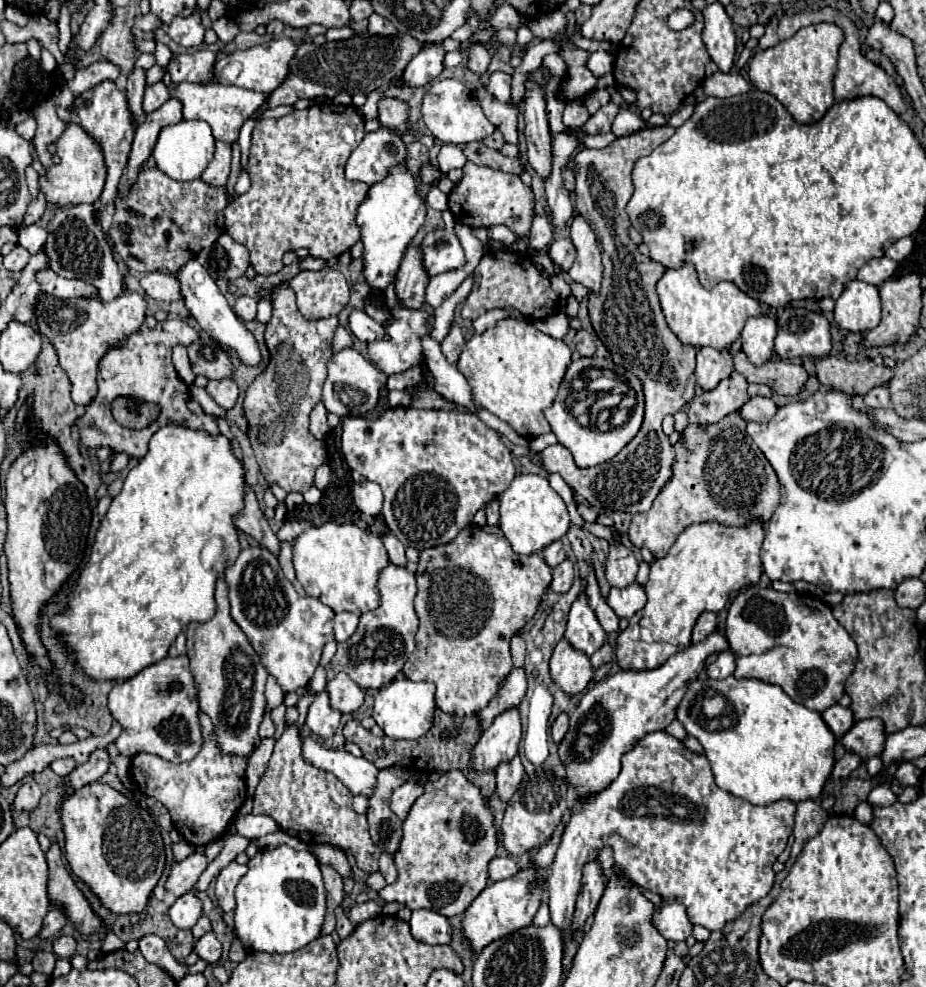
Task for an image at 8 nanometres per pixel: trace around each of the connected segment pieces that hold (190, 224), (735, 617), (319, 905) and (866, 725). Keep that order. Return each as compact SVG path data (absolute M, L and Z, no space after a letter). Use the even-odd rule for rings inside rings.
M142 168L138 172L138 180L134 186L128 188L128 192L120 194L116 198L116 210L112 216L112 226L108 230L108 236L116 248L116 252L122 256L126 266L130 270L136 270L140 274L148 272L160 272L170 270L178 272L190 258L194 258L202 248L216 242L216 238L224 232L224 208L228 206L228 198L224 188L212 188L204 184L202 180L190 180L190 182L176 182L168 178L158 168Z
M760 584L748 586L732 600L728 608L724 634L730 644L730 652L736 658L736 678L756 678L768 684L776 684L790 698L794 698L796 702L804 704L808 710L814 712L824 712L842 698L844 682L852 674L858 656L852 636L836 622L826 602L798 592L776 592L774 588Z
M286 844L272 850L258 850L258 854L248 860L248 872L236 886L236 904L234 930L244 946L288 954L310 944L320 934L326 914L326 890L318 860L312 852L294 850Z
M868 718L862 722L856 722L842 738L846 750L860 754L864 760L878 756L882 752L882 746L886 742L886 734L882 730L882 722L878 718Z

